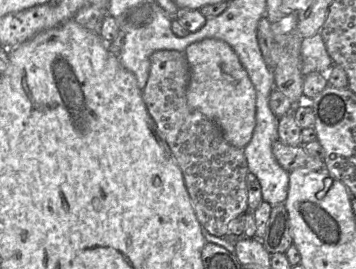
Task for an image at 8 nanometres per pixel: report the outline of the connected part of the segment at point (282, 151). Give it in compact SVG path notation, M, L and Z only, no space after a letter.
M278 139L272 145L272 152L279 165L288 173L295 169L312 171L326 169L324 160L310 156L303 145L289 146Z

